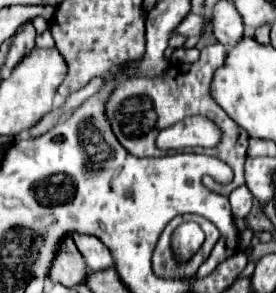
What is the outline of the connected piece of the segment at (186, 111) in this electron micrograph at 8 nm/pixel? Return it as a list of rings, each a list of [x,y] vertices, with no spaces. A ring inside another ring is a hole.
[[[210,44],[200,50],[200,58],[194,64],[172,64],[160,78],[126,78],[120,82],[112,94],[106,98],[104,114],[112,126],[112,132],[116,132],[118,142],[138,158],[158,158],[166,156],[162,150],[154,146],[154,140],[158,136],[158,130],[172,126],[186,116],[206,116],[216,126],[222,130],[220,144],[214,148],[202,148],[202,154],[216,156],[224,160],[234,173],[234,178],[228,186],[216,186],[216,182],[209,176],[205,176],[202,182],[210,191],[228,196],[234,188],[244,184],[244,158],[246,158],[246,148],[248,148],[248,134],[228,118],[228,114],[212,100],[210,96],[210,80],[216,68],[224,64],[226,48],[222,44]],[[150,102],[152,102],[152,112],[156,114],[154,126],[150,126]],[[218,189],[224,189],[218,192]]]

